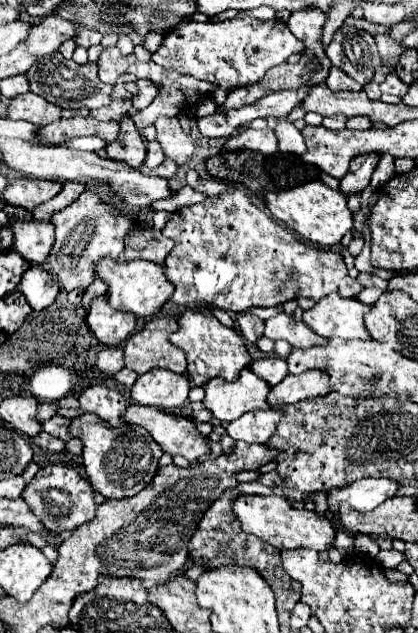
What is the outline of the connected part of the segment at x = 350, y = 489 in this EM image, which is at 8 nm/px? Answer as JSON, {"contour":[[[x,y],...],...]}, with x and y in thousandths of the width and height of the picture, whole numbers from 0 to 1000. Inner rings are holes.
{"contour":[[[859,757],[821,773],[792,773],[782,779],[782,807],[806,810],[821,791],[854,807],[883,807],[926,791],[926,785],[940,785],[950,773],[955,766],[935,757]]]}

